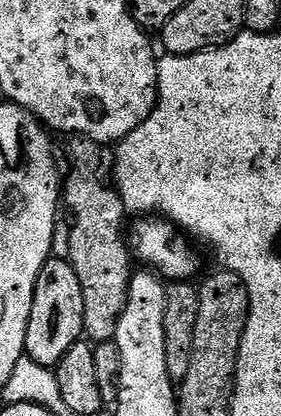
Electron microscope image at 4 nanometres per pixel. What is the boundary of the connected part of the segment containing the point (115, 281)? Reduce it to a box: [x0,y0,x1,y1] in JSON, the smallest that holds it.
[62,137,134,343]

